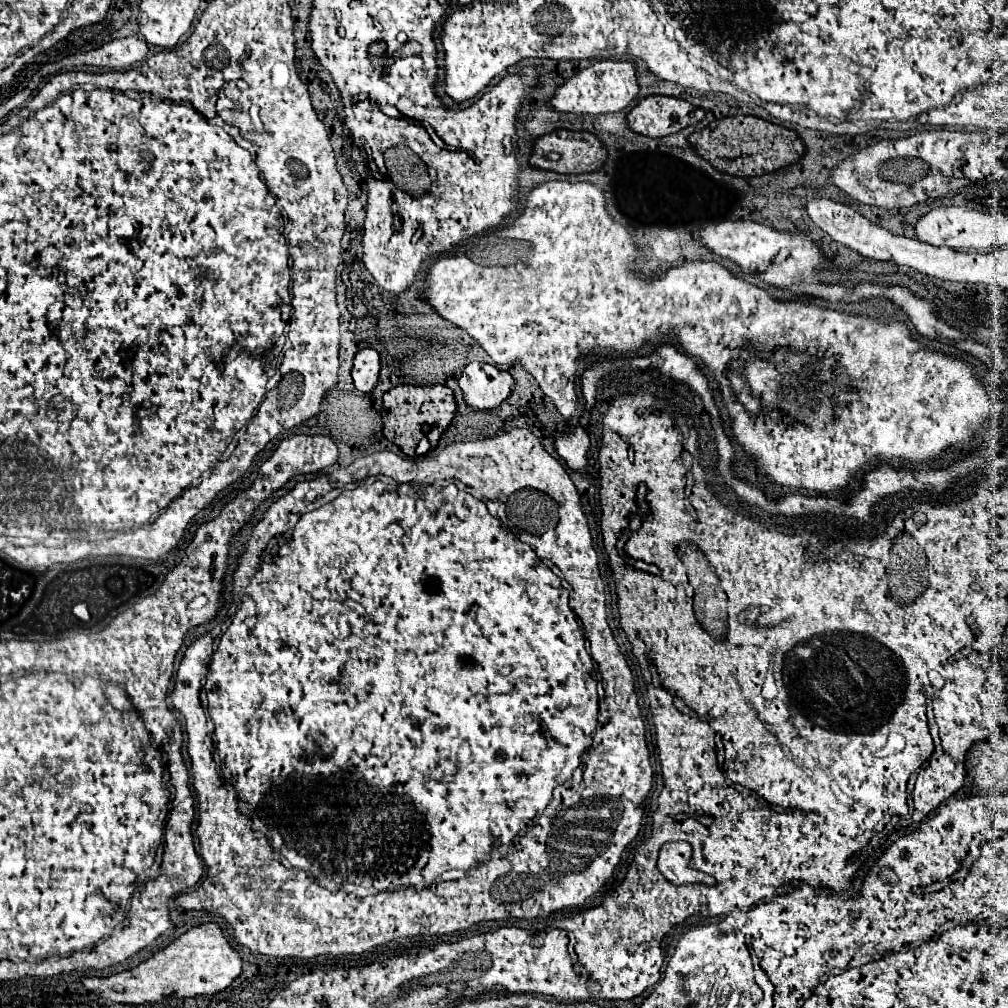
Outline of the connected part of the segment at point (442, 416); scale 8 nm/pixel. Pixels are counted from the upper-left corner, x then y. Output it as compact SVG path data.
M397 385L383 395L383 435L391 443L395 443L405 455L415 457L417 443L427 437L431 449L437 447L443 431L449 427L453 415L457 411L457 403L453 399L453 391L445 385L435 387L417 387L417 385Z

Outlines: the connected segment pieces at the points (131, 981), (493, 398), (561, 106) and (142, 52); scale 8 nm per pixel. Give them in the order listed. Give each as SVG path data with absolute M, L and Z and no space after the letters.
M205 923L189 929L177 937L169 947L155 953L151 959L135 967L133 971L123 971L111 977L91 977L85 979L85 987L105 999L127 1005L159 1003L165 997L187 999L199 995L215 995L227 989L241 973L241 957L227 943L223 931L217 923Z
M469 363L461 377L459 387L463 399L473 409L493 409L501 405L511 393L513 377L487 363Z
M595 61L587 69L573 75L569 81L565 81L553 97L549 99L549 105L557 113L589 113L589 115L601 115L601 113L617 113L623 111L639 93L637 77L635 77L635 65L631 61Z
M125 37L111 41L99 49L95 49L95 67L131 67L143 61L149 53L149 47L139 37Z

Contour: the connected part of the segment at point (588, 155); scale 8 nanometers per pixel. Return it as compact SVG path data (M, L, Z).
M553 131L543 137L539 137L533 145L533 153L529 157L529 165L543 171L555 171L563 175L579 175L579 173L591 173L601 169L601 161L605 161L605 147L601 141L597 141L595 135L589 131Z

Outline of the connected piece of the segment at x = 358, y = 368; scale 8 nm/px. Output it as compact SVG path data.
M361 349L355 355L351 377L353 377L353 385L359 391L369 393L375 389L379 377L379 355L375 349Z

